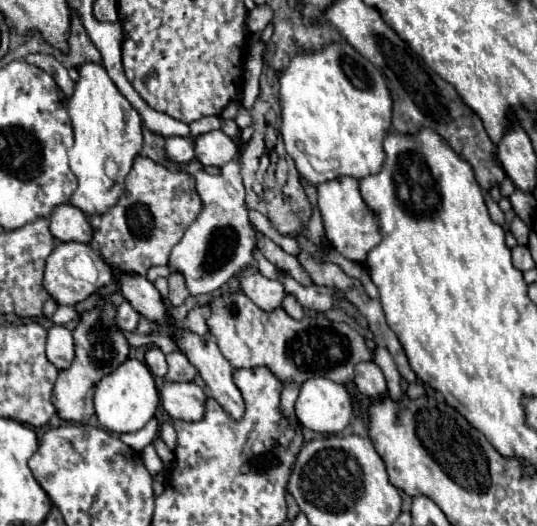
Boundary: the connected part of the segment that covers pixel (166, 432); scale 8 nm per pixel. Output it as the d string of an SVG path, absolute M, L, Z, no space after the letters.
M163 424L159 434L161 434L161 440L167 444L169 450L173 450L173 446L177 446L177 434L175 434L175 430L173 430L171 424Z

